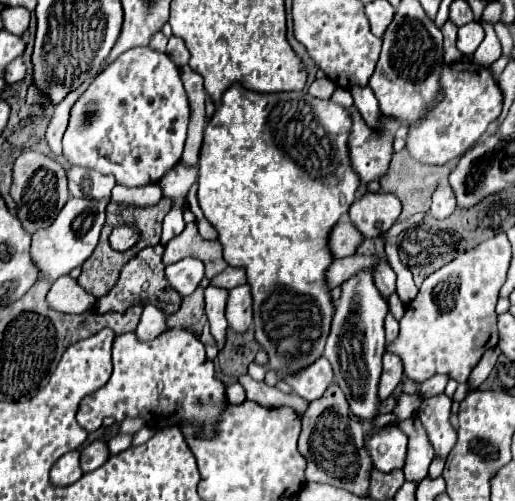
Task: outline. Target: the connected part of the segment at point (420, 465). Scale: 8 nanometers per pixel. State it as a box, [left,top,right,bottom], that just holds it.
[399,416,435,482]

